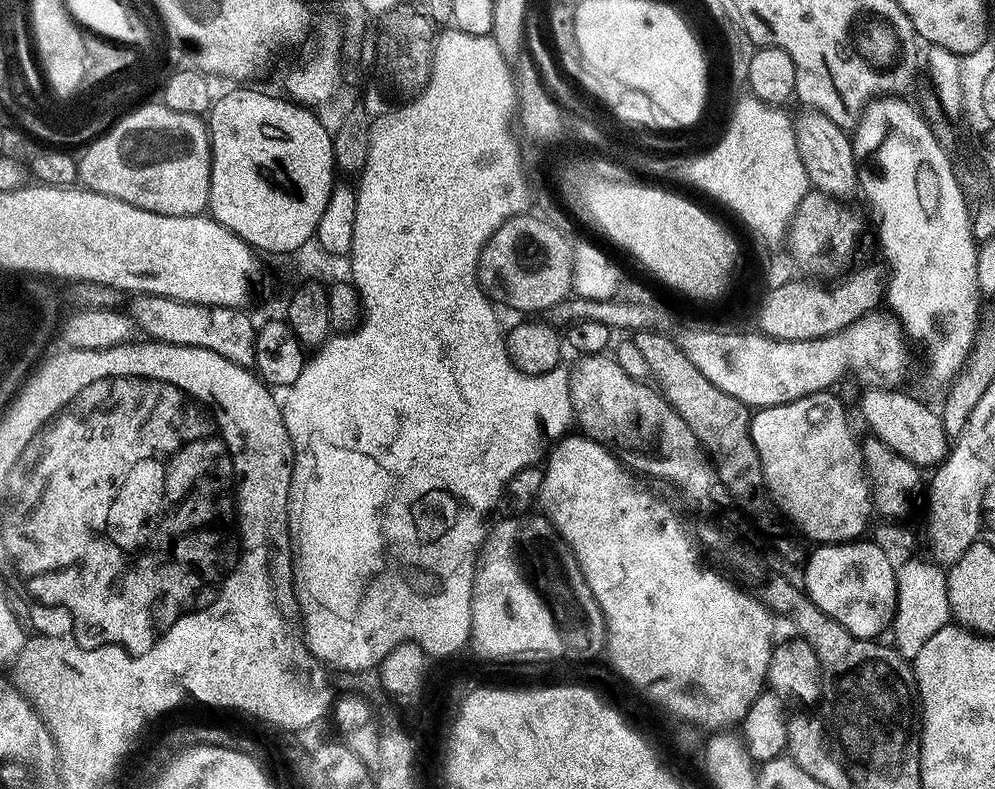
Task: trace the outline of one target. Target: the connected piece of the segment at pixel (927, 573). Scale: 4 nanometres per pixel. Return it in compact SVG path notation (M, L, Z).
M900 548L891 549L890 555L893 561L899 562L895 565L896 570L896 614L892 617L890 625L891 643L897 652L905 658L915 658L918 650L922 650L922 646L926 646L926 642L934 634L938 634L938 630L942 630L950 622L950 613L948 611L948 577L945 569L940 567L931 559L919 560L918 557L912 556L909 560L904 560L904 552Z

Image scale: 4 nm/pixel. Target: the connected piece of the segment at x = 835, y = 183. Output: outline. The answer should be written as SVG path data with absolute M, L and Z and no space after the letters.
M806 110L793 119L795 145L803 168L806 170L809 185L832 199L846 200L858 188L856 159L853 157L852 142L845 129L830 122L820 112Z

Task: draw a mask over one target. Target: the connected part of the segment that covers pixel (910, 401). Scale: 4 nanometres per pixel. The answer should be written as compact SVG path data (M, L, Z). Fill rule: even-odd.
M868 386L860 396L858 412L864 416L867 431L876 436L892 451L908 459L921 470L935 469L938 460L932 455L936 451L947 453L950 448L950 437L944 429L944 422L939 411L931 412L926 405L906 393L904 390L891 390L886 386Z

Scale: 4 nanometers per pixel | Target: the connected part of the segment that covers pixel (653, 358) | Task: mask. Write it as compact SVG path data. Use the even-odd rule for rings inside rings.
M660 330L637 331L634 336L642 359L645 360L648 367L648 376L654 381L655 387L673 410L690 426L690 430L694 432L698 442L708 453L709 459L715 464L721 481L729 489L735 490L735 488L742 487L743 484L752 488L756 483L761 483L764 467L760 464L760 454L752 441L752 417L748 405L743 404L738 398L726 394L726 390L718 390L718 386L714 386L714 382L710 382L706 378L706 374L702 374L702 370L698 370L698 366L694 366L694 362L690 362L690 358L686 358L679 343L673 337L671 340L670 337L663 336L661 332Z

